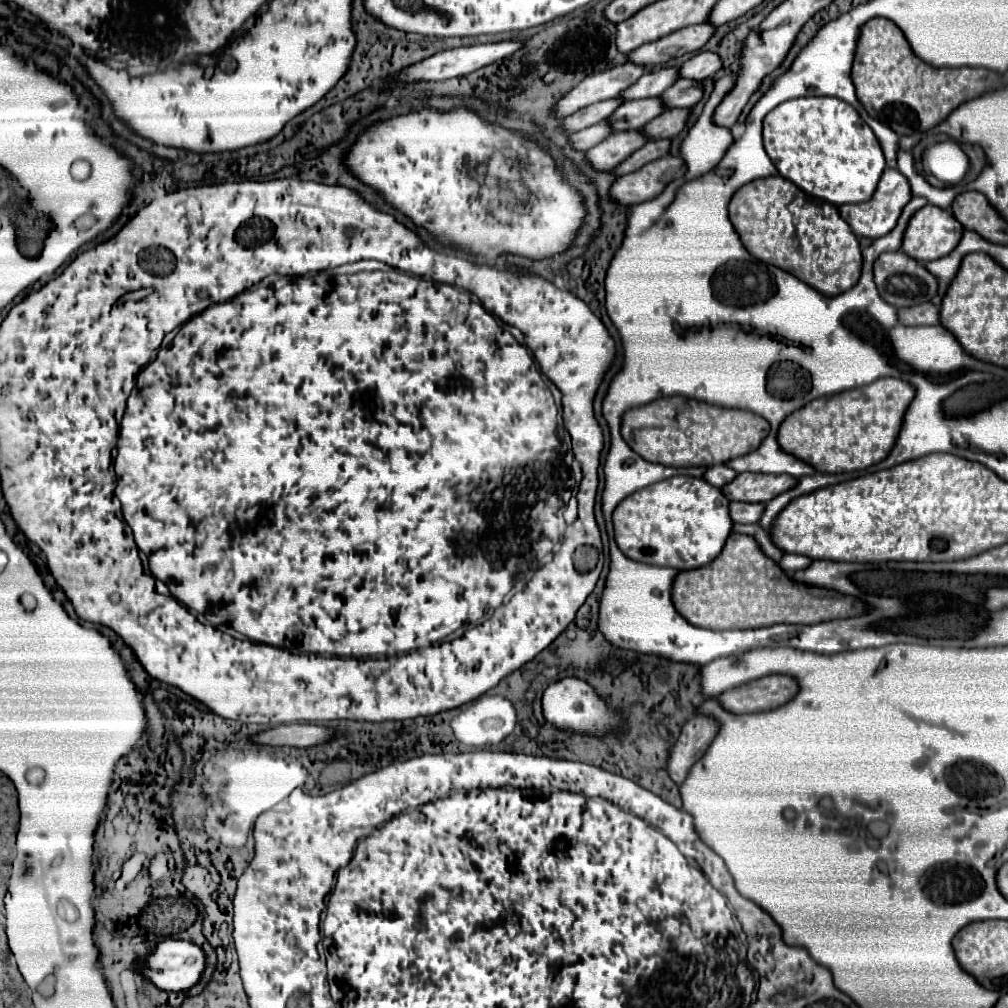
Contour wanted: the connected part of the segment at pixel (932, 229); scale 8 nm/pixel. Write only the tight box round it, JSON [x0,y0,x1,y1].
[901,205,963,263]

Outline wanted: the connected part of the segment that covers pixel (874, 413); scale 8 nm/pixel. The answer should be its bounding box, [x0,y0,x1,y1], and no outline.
[779,377,915,473]

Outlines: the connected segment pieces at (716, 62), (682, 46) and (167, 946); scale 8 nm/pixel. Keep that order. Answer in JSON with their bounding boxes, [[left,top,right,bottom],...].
[[679,51,723,81],[629,21,715,69],[147,939,207,991]]

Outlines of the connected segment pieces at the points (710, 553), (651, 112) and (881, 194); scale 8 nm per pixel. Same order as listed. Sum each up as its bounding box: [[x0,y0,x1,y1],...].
[[613,475,733,571],[611,97,665,131],[839,169,911,239]]

